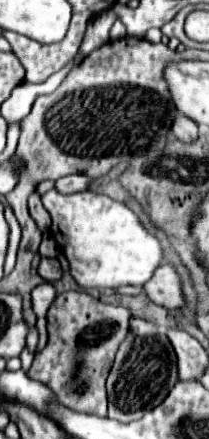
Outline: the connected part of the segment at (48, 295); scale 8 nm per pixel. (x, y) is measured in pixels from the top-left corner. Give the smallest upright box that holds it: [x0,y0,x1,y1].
[32,282,56,353]

